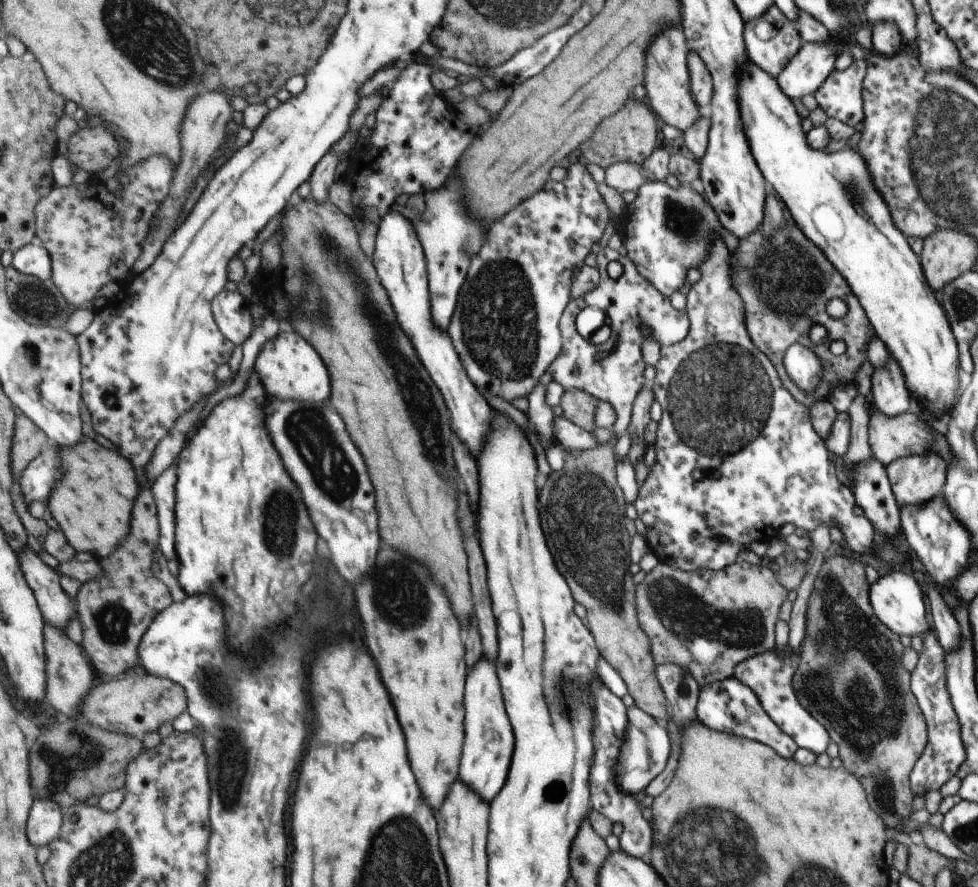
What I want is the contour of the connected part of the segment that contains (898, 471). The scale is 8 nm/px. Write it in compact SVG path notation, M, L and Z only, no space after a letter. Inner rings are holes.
M927 451L921 456L911 455L895 459L885 469L899 508L906 504L927 503L941 494L948 473L946 460L933 451Z

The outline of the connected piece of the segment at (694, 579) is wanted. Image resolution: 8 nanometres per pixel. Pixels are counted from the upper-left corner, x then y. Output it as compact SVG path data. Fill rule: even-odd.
M737 560L718 571L698 568L687 572L659 561L651 571L645 573L642 582L634 587L636 619L650 642L655 666L671 663L687 667L703 689L733 676L735 666L743 659L773 649L773 624L777 622L779 606L787 594L774 574L774 564L770 563L753 565ZM699 640L707 640L707 644L720 644L718 658L707 660L707 656L699 652Z

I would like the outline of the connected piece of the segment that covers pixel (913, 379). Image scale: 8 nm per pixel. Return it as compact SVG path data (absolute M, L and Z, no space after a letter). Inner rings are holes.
M749 60L742 66L742 72L739 74L737 98L746 139L750 141L750 151L754 154L756 164L760 168L769 188L773 188L778 198L783 201L783 204L789 210L791 218L795 218L794 224L799 224L799 228L803 228L803 232L807 232L807 236L811 236L811 240L815 240L815 244L819 244L819 248L823 248L823 252L827 252L827 256L831 256L831 264L835 264L835 268L839 268L839 272L843 272L843 280L847 280L847 284L851 284L851 292L855 292L855 296L859 296L859 304L863 304L863 308L867 308L866 317L872 329L875 330L874 334L881 339L889 356L893 357L895 362L901 367L906 389L910 392L910 396L915 399L917 406L921 409L927 409L932 414L934 420L939 420L943 414L949 415L955 402L957 388L959 388L960 383L957 382L957 380L960 380L960 378L957 378L957 376L960 376L959 362L957 362L959 360L959 356L957 356L957 344L953 340L953 334L949 330L949 324L947 324L947 318L945 318L941 306L937 304L931 288L925 284L925 278L921 274L921 266L919 266L917 256L907 246L905 236L893 226L891 216L887 212L887 206L883 204L881 196L875 192L877 189L874 187L865 161L854 149L847 148L847 146L832 154L825 154L823 150L816 151L812 149L806 143L806 133L802 129L801 118L795 112L790 98L779 88L776 78L767 74L767 71L764 71L761 67L751 63Z

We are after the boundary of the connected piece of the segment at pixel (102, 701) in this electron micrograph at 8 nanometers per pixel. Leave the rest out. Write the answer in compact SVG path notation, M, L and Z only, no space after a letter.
M149 674L144 678L125 675L125 678L112 678L109 682L97 684L80 706L82 721L100 726L103 730L137 738L142 738L147 732L157 732L157 728L163 722L172 722L185 710L188 710L185 687L171 679L162 679Z

